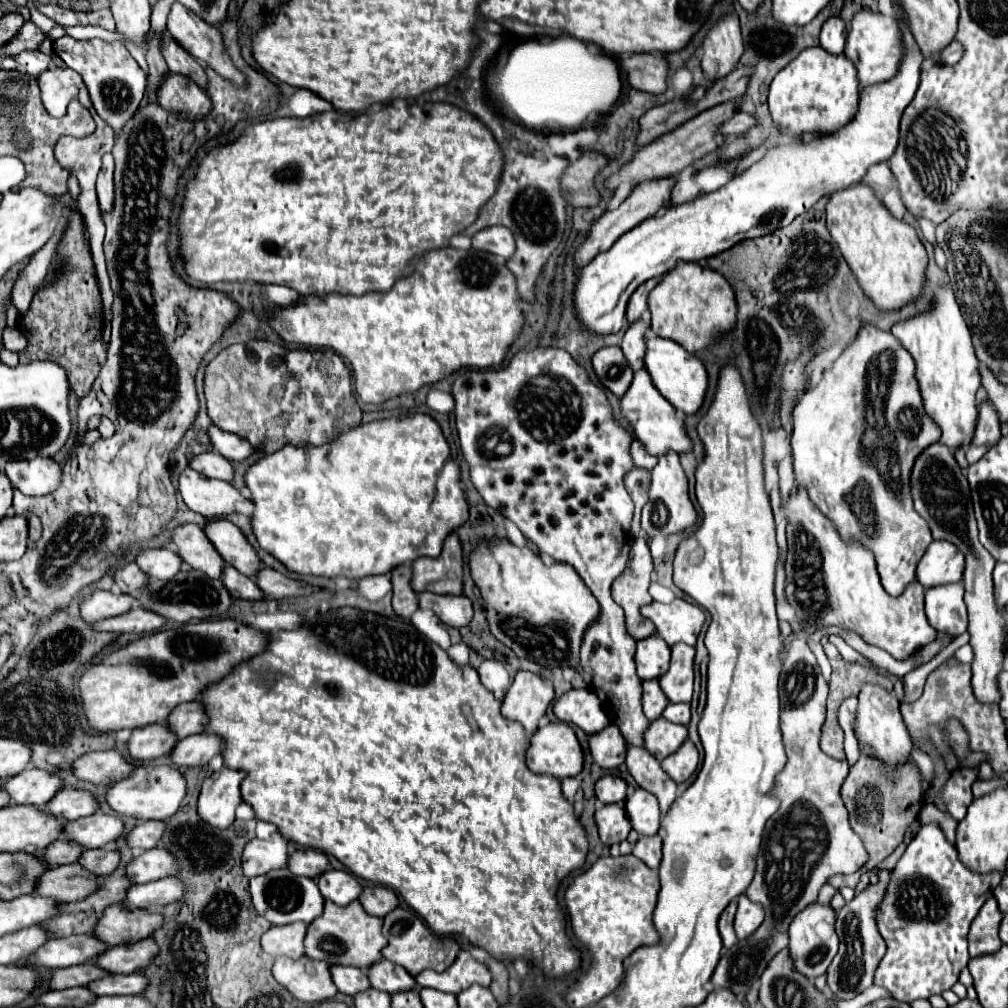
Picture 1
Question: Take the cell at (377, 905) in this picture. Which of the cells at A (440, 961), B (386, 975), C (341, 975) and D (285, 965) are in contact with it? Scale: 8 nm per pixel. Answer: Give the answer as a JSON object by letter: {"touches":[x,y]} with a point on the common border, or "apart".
{"A":{"touches":[390,911]},"B":"apart","C":"apart","D":"apart"}

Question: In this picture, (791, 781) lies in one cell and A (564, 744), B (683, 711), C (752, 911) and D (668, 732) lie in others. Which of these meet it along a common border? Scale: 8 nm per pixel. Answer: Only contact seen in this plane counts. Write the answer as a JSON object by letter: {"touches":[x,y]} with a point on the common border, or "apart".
{"A":"apart","B":"apart","C":{"touches":[763,918]},"D":"apart"}

